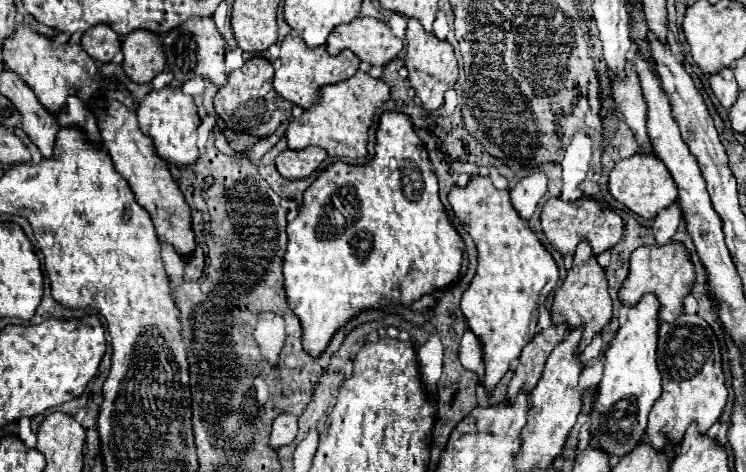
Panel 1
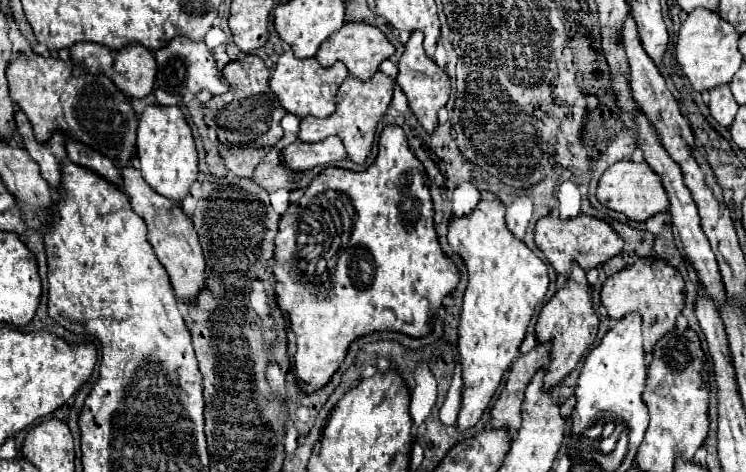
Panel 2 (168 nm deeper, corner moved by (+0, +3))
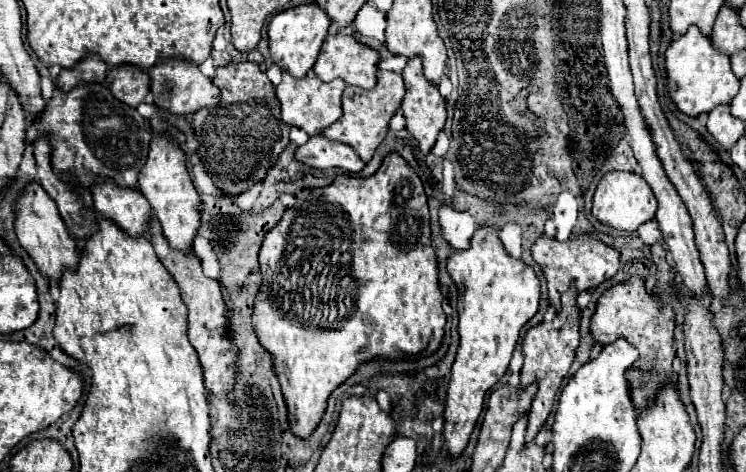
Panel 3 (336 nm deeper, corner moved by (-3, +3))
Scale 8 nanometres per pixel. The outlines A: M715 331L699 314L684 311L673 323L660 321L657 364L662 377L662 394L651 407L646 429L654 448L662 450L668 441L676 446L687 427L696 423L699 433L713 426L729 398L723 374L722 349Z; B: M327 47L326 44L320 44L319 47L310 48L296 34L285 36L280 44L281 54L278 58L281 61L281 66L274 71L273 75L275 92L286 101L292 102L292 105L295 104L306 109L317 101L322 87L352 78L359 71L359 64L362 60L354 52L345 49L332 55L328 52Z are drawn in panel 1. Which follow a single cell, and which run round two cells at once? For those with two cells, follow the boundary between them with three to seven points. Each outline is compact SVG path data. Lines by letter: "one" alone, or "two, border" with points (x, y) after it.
A: one
B: one

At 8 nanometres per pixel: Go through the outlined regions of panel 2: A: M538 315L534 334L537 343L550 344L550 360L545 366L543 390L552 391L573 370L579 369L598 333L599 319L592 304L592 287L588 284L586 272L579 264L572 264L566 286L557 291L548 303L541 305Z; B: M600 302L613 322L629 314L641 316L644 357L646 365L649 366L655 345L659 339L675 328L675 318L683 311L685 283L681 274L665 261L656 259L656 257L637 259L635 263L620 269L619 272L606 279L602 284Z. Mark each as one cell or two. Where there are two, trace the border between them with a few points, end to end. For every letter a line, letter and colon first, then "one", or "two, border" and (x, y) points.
A: one
B: one

